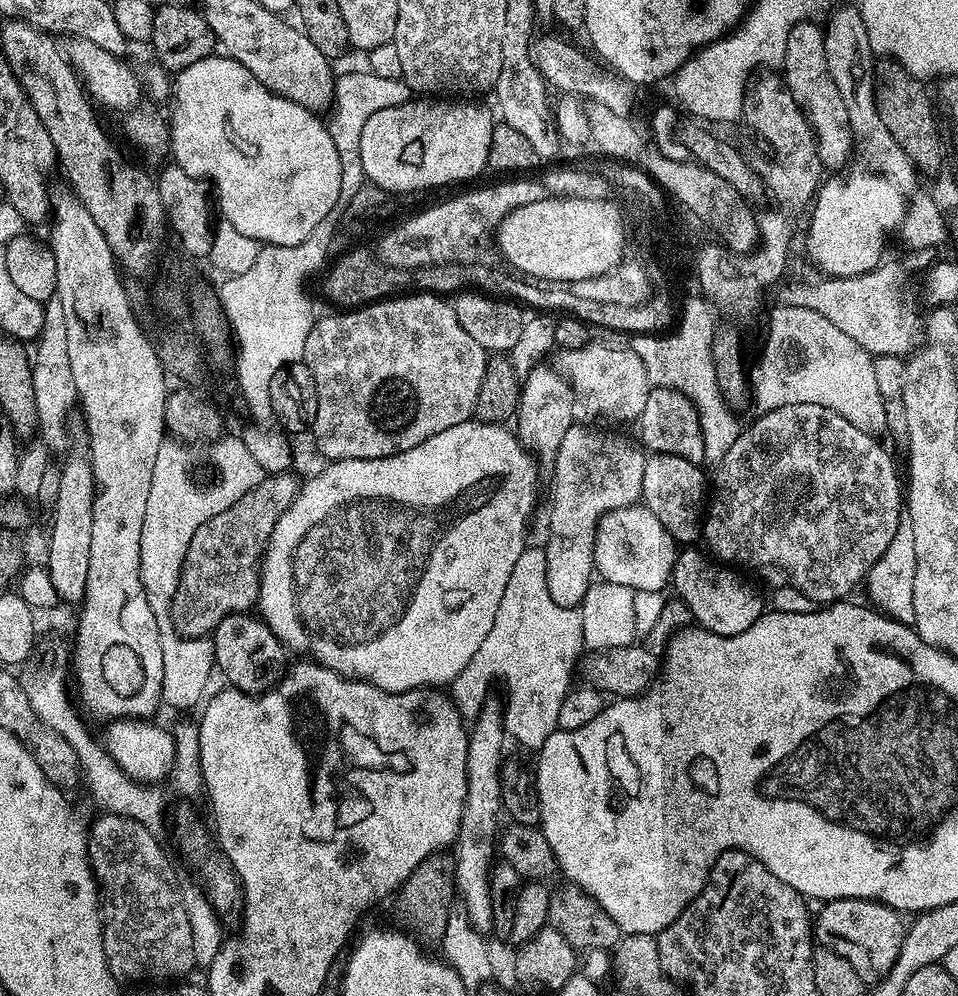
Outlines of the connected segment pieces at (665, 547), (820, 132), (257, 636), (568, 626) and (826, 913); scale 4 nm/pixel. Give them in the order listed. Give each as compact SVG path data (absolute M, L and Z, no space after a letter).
M642 504L608 511L596 524L592 560L601 581L628 587L634 592L666 588L677 555L678 544L674 538Z
M814 22L795 24L786 38L784 63L782 65L782 79L790 90L794 102L808 117L812 133L816 139L816 149L821 165L828 170L840 170L848 160L848 155L854 152L854 133L850 130L850 117L846 114L846 106L838 95L838 86L834 86L834 78L830 78L830 66L826 66L826 50L824 49L824 30Z
M232 612L222 622L218 622L210 637L212 658L215 667L228 679L227 683L239 692L259 694L271 689L285 671L283 656L286 656L280 639L268 631L255 615Z
M526 546L522 554L518 554L518 563L510 573L506 590L502 590L494 626L490 626L490 634L482 638L482 646L478 646L478 654L470 658L466 670L452 680L450 699L461 717L475 717L488 694L488 683L492 676L497 676L508 695L508 701L505 699L502 704L505 733L522 747L539 750L546 738L557 731L558 709L570 690L574 669L584 651L579 608L563 608L550 598L546 590L544 549Z
M829 900L814 920L814 936L823 947L846 958L864 978L883 977L898 958L906 924L901 913L876 900Z

